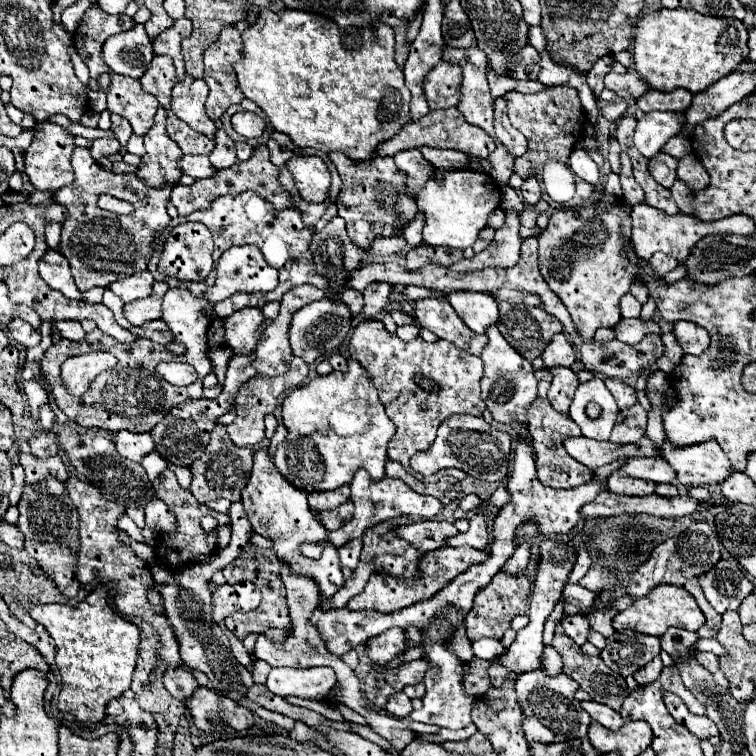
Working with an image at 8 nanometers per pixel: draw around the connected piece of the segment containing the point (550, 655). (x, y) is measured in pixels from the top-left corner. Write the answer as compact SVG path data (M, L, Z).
M546 646L544 648L544 660L540 660L540 668L544 668L544 672L548 672L548 676L556 676L556 674L562 674L562 666L564 664L562 664L556 648Z

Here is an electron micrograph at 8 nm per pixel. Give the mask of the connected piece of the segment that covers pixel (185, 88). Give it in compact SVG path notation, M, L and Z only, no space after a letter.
M186 76L184 82L172 88L172 102L170 102L172 114L184 120L188 126L192 126L196 132L208 136L210 140L216 140L216 126L212 120L208 120L204 106L206 96L208 96L206 82Z

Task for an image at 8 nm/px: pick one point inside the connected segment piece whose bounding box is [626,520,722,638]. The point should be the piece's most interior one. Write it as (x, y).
(678, 561)

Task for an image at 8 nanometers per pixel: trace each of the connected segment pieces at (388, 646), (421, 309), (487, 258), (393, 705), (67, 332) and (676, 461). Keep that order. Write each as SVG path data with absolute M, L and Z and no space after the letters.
M392 628L368 640L368 656L376 664L386 664L404 650L406 650L406 640L404 640L404 630L400 628Z
M446 296L416 300L414 316L420 320L422 328L432 330L438 338L448 340L470 354L480 354L484 344L488 344L484 334L466 328L466 324L456 316L456 310L448 304Z
M506 210L506 224L496 230L496 236L488 244L488 248L474 254L472 260L462 258L460 262L452 264L452 270L472 272L472 270L480 270L480 268L488 268L488 266L500 266L500 268L514 266L518 262L520 244L522 244L518 228L520 228L518 212Z
M398 692L398 694L394 694L394 696L388 700L386 712L392 714L392 716L396 716L396 718L406 718L406 716L412 712L412 700L410 700L406 694Z
M60 320L60 322L56 322L54 326L56 326L56 328L60 330L60 334L62 334L64 338L68 338L68 340L82 340L82 338L86 336L86 332L82 330L80 322L76 322L76 320Z
M666 440L662 444L662 452L666 462L676 470L678 482L682 486L720 484L734 470L716 440L684 448L676 448Z

